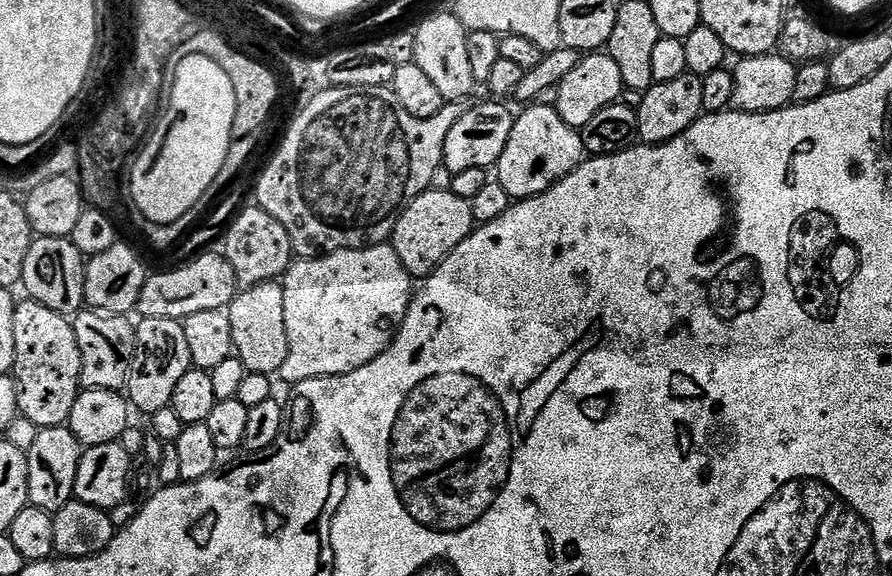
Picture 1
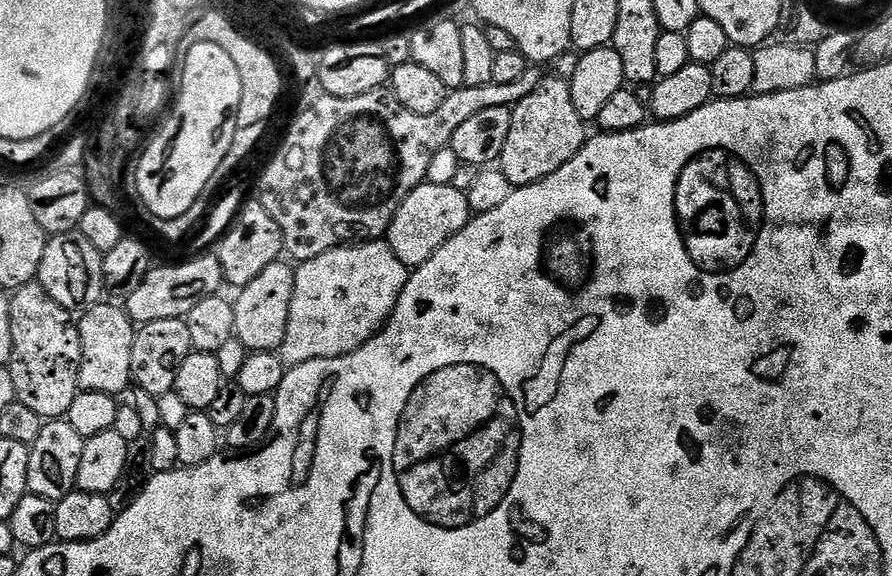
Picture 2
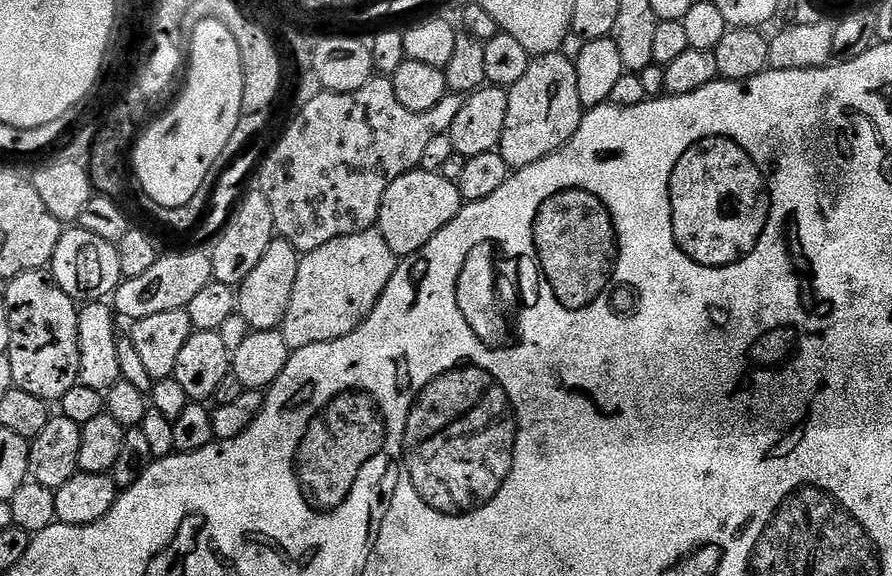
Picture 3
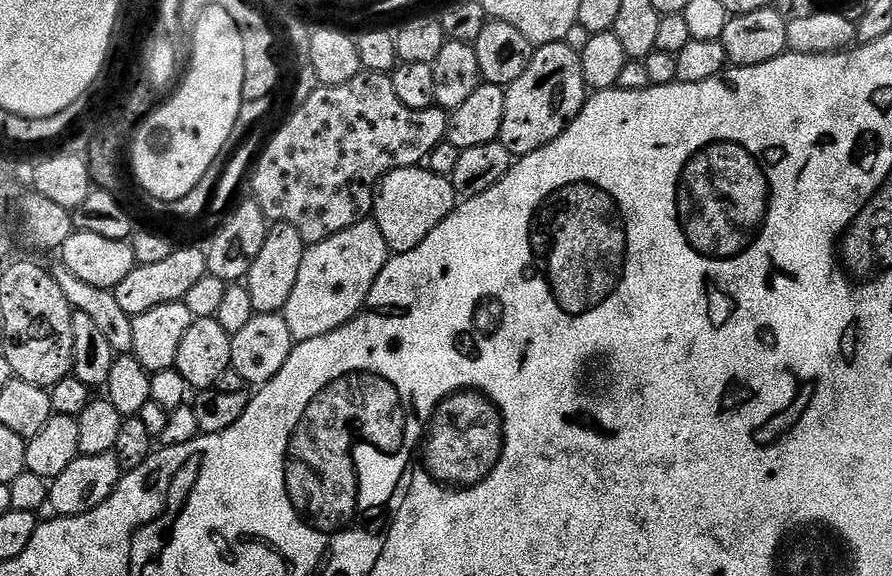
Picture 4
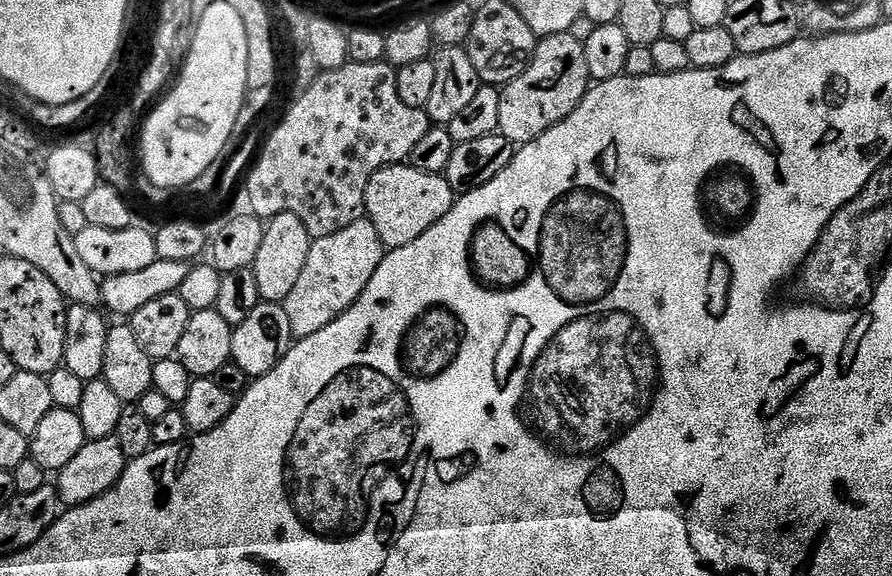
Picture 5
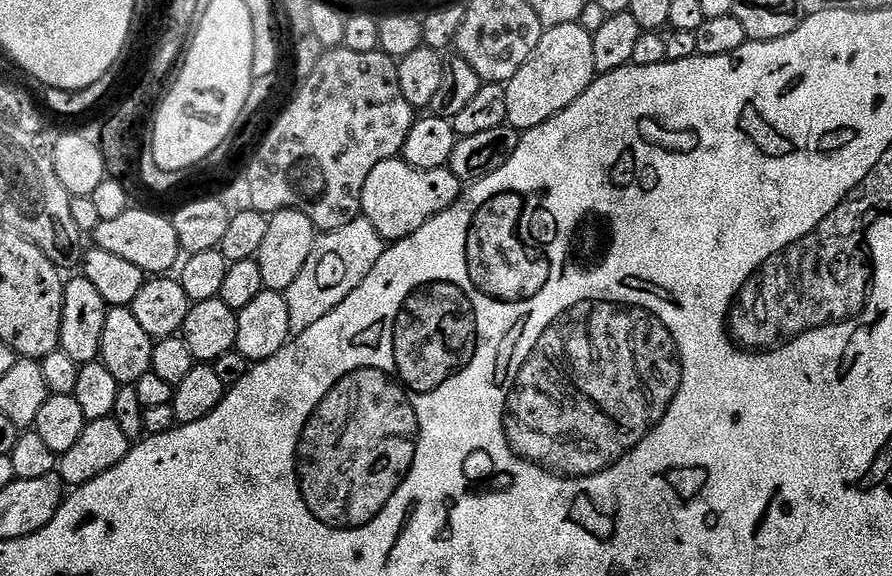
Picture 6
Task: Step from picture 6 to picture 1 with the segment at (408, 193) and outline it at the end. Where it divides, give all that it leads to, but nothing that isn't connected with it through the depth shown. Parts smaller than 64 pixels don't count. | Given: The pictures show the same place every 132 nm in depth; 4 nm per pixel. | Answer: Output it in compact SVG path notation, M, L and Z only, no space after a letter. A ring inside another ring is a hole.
M429 190L414 198L392 231L391 246L413 278L431 276L434 269L473 232L476 224L469 201L458 198L451 190L436 191Z

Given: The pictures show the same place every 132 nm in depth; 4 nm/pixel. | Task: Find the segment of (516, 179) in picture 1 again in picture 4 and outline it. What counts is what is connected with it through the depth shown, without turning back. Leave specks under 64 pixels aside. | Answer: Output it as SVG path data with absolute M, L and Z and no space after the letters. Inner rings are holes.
M566 43L541 44L535 49L522 74L506 88L506 114L502 114L502 130L498 141L513 158L542 150L568 129L572 119L584 109L590 89L584 82L580 54Z

